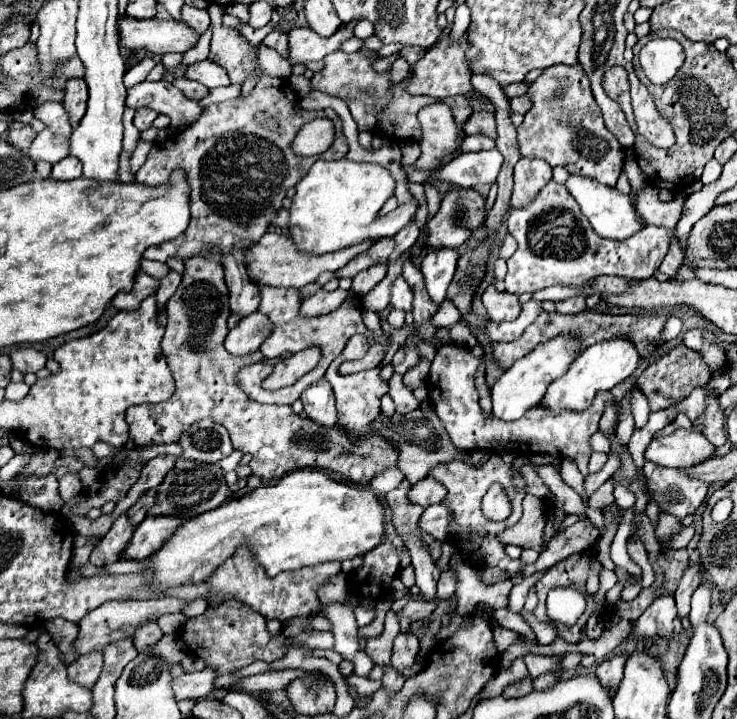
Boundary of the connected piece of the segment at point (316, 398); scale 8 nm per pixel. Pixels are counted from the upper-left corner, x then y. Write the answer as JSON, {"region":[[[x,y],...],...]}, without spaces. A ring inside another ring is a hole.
{"region":[[[320,379],[318,383],[310,385],[302,393],[300,399],[304,403],[304,411],[306,411],[308,419],[312,419],[314,423],[318,423],[322,427],[336,425],[338,413],[336,413],[336,405],[334,405],[334,393],[332,393],[332,385],[326,379]]]}

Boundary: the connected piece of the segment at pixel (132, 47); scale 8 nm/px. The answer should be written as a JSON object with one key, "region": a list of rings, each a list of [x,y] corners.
{"region":[[[122,17],[118,21],[118,33],[120,33],[120,45],[128,51],[150,51],[154,55],[166,55],[166,53],[184,53],[190,47],[196,45],[198,41],[198,33],[194,29],[190,29],[188,25],[180,23],[180,21],[164,21],[164,19],[132,19],[132,17]]]}

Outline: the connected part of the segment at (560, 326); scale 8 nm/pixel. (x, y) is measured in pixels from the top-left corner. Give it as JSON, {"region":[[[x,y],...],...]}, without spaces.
{"region":[[[542,311],[536,321],[524,331],[524,335],[512,343],[492,343],[492,357],[498,363],[500,369],[508,369],[512,367],[514,361],[522,359],[526,353],[530,353],[538,343],[546,343],[558,335],[568,335],[568,337],[576,337],[580,341],[580,351],[584,351],[586,347],[606,341],[606,339],[614,339],[614,337],[624,337],[634,341],[634,347],[638,349],[638,353],[642,357],[648,357],[654,349],[654,341],[658,341],[664,323],[666,323],[668,315],[666,313],[652,313],[652,315],[606,315],[606,313],[592,313],[592,311],[584,311],[578,315],[560,315],[560,313],[546,313]]]}

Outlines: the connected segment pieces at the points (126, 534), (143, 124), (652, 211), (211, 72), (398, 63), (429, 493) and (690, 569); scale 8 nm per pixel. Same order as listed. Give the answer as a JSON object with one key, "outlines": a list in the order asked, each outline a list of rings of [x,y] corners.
{"outlines":[[[[120,513],[120,517],[114,521],[114,525],[110,527],[110,531],[98,541],[98,545],[94,547],[92,555],[90,555],[90,563],[92,565],[106,565],[106,563],[114,563],[118,561],[120,553],[124,551],[126,543],[130,541],[134,533],[132,521],[128,519],[128,513]]],[[[138,109],[136,111],[136,115],[134,115],[134,125],[138,127],[138,131],[144,131],[144,129],[148,129],[150,125],[152,125],[152,121],[158,117],[158,113],[154,113],[154,111],[150,111],[150,109]]],[[[648,185],[644,191],[640,191],[636,199],[636,207],[646,219],[646,223],[662,225],[666,229],[676,229],[676,223],[680,221],[682,215],[682,203],[684,203],[682,193],[678,193],[674,201],[662,203],[658,199],[658,189],[654,189],[654,185]]],[[[200,61],[200,63],[194,63],[186,69],[186,77],[188,79],[194,79],[194,81],[200,81],[202,85],[206,85],[208,89],[214,89],[214,87],[224,87],[224,85],[230,85],[230,79],[228,79],[228,73],[224,67],[212,63],[212,61]]],[[[398,57],[398,59],[394,61],[394,65],[392,65],[392,77],[390,77],[390,83],[402,81],[402,77],[406,77],[408,71],[410,71],[410,65],[406,63],[406,59],[404,59],[404,57]]],[[[424,477],[422,481],[414,483],[408,493],[410,503],[416,503],[422,507],[442,503],[444,497],[446,497],[446,489],[442,489],[442,485],[438,481],[434,481],[432,477]]],[[[688,563],[684,569],[684,575],[680,579],[680,585],[674,593],[676,597],[676,605],[678,605],[678,615],[686,617],[690,613],[690,597],[694,593],[694,589],[700,585],[704,573],[702,573],[702,565],[698,563]]]]}

